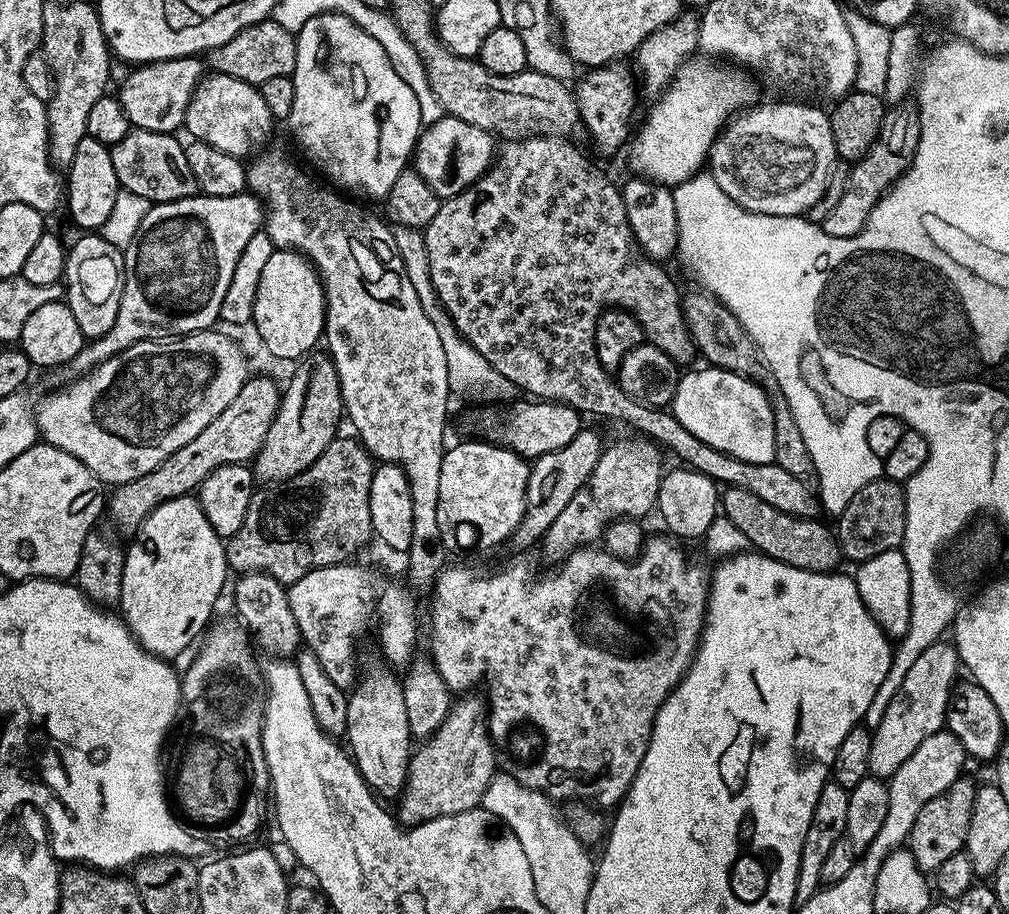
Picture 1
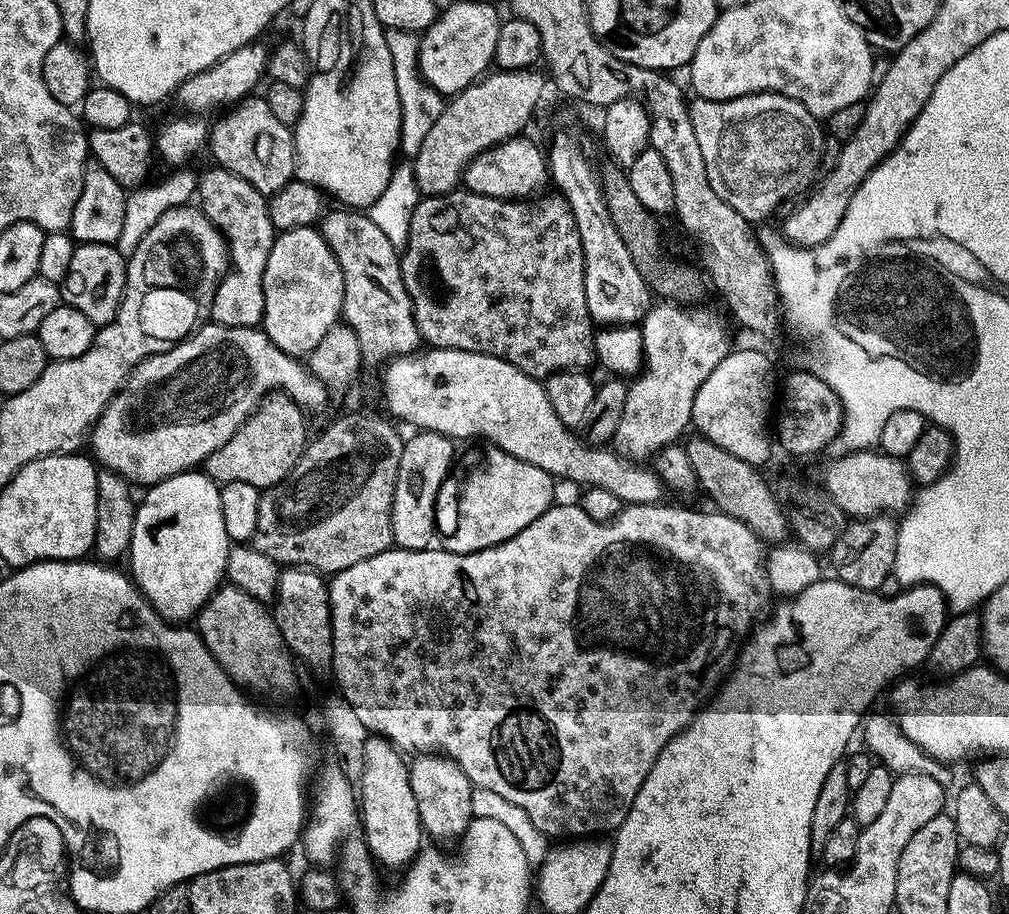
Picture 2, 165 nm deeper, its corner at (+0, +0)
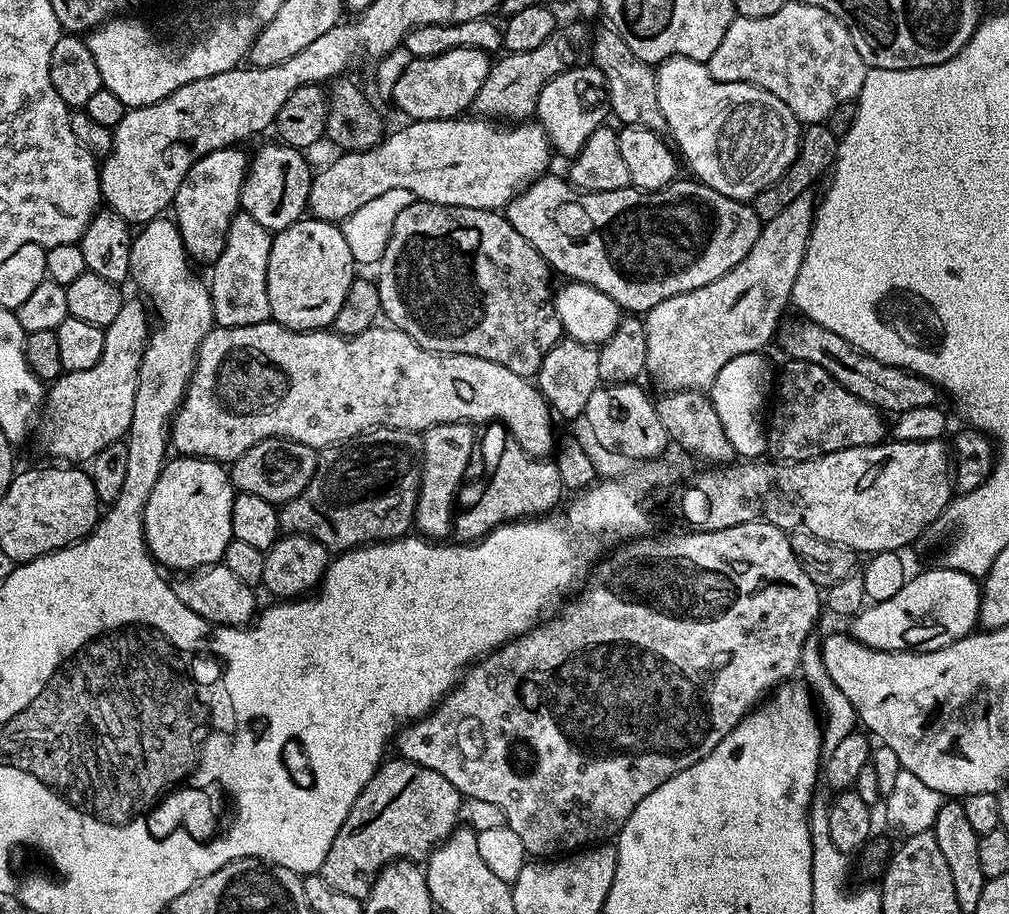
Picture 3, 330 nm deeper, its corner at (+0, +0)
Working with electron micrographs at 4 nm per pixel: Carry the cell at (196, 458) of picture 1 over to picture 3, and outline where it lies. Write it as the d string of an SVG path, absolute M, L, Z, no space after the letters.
M271 436L246 450L230 465L232 487L236 492L258 494L258 498L266 498L266 502L282 506L294 499L310 482L316 469L317 449L306 446L302 442L287 440L281 436Z

